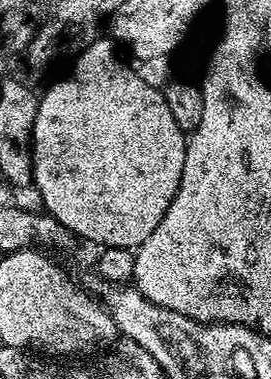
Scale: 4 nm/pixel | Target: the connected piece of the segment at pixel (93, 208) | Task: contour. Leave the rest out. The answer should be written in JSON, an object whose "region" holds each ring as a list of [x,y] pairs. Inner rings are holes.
{"region":[[[95,39],[83,50],[82,57],[79,58],[78,65],[74,68],[74,73],[67,80],[58,80],[46,93],[41,93],[32,145],[32,184],[33,187],[38,187],[38,192],[42,195],[43,206],[41,205],[41,207],[49,215],[55,216],[67,230],[74,233],[75,237],[82,239],[83,236],[84,239],[91,240],[92,243],[98,244],[97,246],[102,248],[120,246],[137,250],[144,242],[144,238],[148,238],[148,234],[152,234],[152,230],[156,230],[156,226],[160,226],[168,206],[176,198],[176,190],[182,181],[188,136],[187,133],[180,130],[180,126],[176,126],[172,113],[168,110],[168,102],[163,98],[161,91],[157,87],[154,89],[144,77],[137,76],[128,65],[118,61],[118,56],[114,53],[115,41],[113,39],[110,39],[111,41],[102,39]],[[90,124],[94,124],[94,128],[98,128],[98,132],[94,132],[94,136],[98,136],[98,140],[82,140],[82,132],[86,132],[86,128],[90,128]]]}

